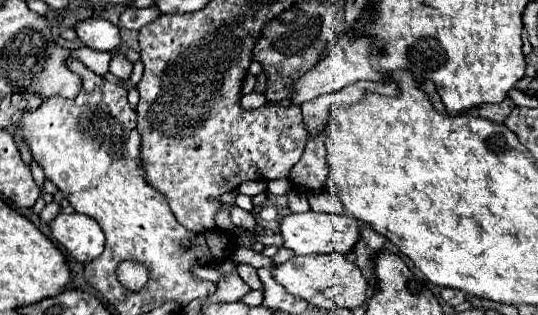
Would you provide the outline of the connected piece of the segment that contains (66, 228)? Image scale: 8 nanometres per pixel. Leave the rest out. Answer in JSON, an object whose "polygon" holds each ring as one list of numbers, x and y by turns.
{"polygon":[[79,212,57,214,49,224,51,236,77,260,91,262,105,248,105,234,91,216]]}

